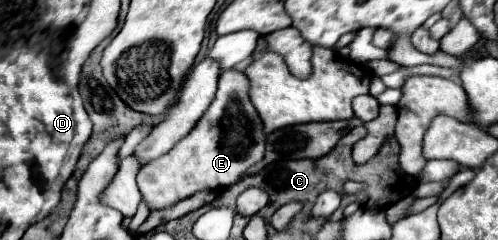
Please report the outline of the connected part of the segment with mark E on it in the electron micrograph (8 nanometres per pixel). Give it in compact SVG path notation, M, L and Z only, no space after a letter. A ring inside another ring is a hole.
M226 70L218 80L218 92L194 130L184 136L166 156L152 160L138 172L138 188L150 212L174 206L200 190L228 188L244 178L250 166L264 156L266 134L262 120L248 96L250 82L242 70Z

